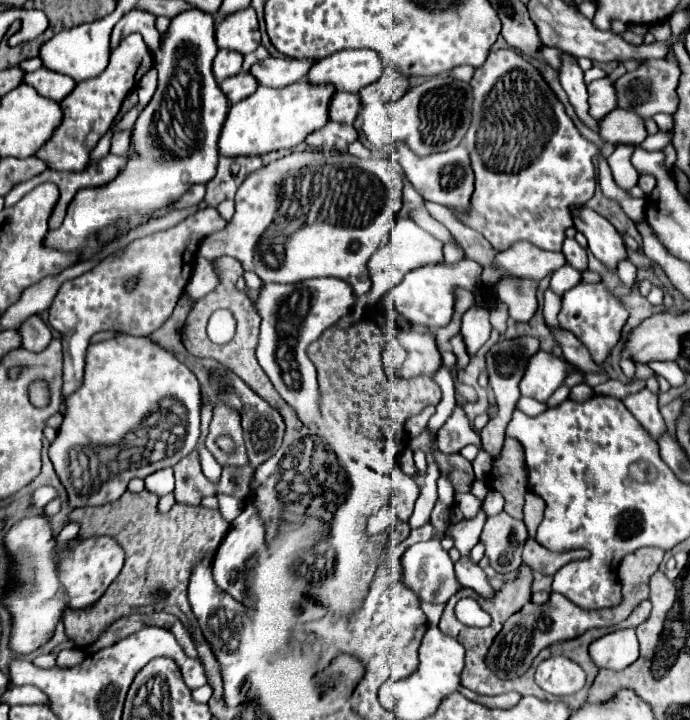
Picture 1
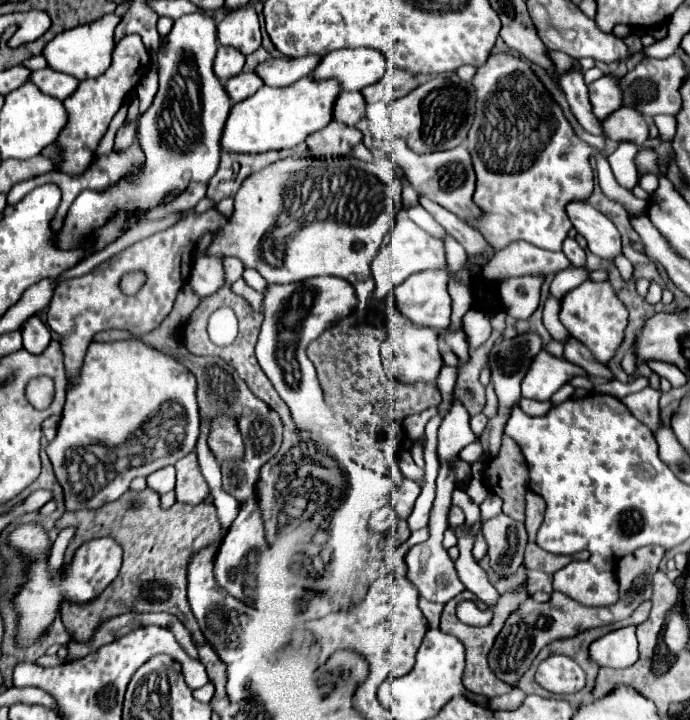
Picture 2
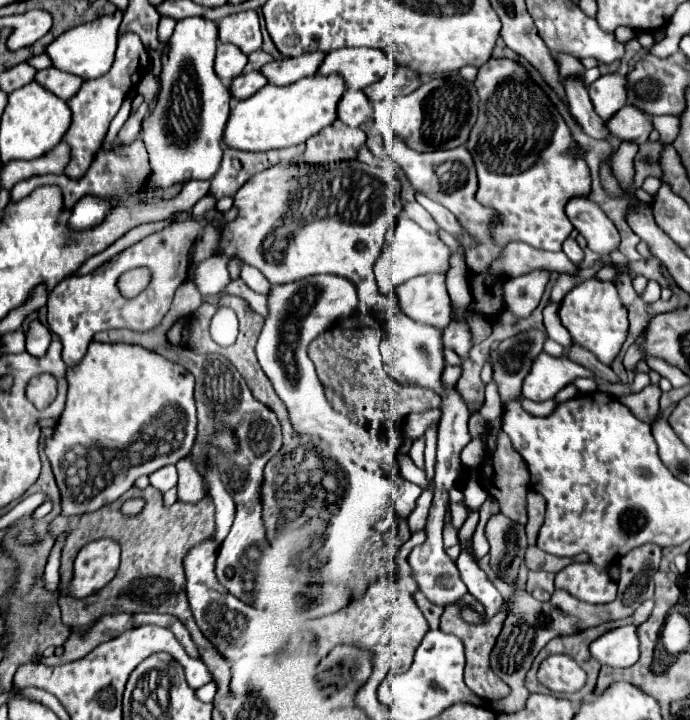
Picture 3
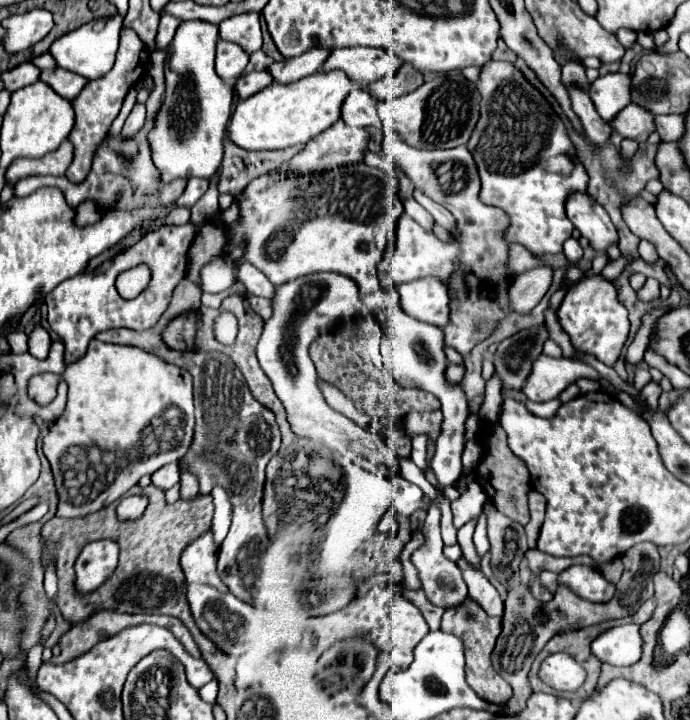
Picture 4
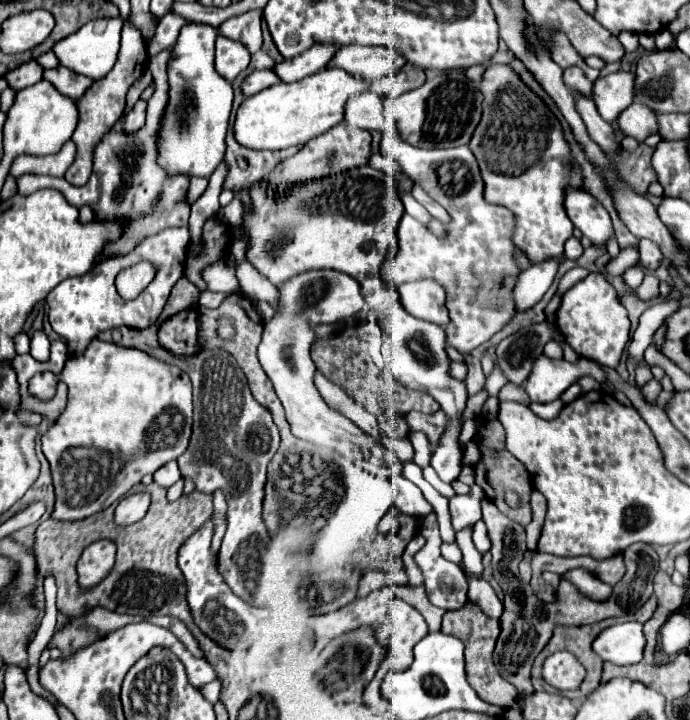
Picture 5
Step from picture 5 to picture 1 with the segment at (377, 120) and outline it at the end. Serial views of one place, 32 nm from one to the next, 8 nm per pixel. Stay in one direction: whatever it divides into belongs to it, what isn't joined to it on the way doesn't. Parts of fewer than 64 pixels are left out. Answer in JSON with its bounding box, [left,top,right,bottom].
[328,92,360,124]

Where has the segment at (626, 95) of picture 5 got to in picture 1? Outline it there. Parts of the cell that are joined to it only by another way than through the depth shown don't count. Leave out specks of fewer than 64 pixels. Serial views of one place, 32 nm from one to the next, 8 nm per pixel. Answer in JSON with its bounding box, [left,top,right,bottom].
[588,78,616,120]

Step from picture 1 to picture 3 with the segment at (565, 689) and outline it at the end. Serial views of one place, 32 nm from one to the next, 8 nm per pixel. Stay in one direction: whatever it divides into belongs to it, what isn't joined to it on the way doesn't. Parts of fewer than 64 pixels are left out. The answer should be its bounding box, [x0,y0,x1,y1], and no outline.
[536,654,586,694]

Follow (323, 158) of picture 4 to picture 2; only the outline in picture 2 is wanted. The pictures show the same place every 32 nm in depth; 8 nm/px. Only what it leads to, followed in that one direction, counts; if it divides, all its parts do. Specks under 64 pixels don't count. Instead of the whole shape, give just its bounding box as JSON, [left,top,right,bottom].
[308,122,362,156]

